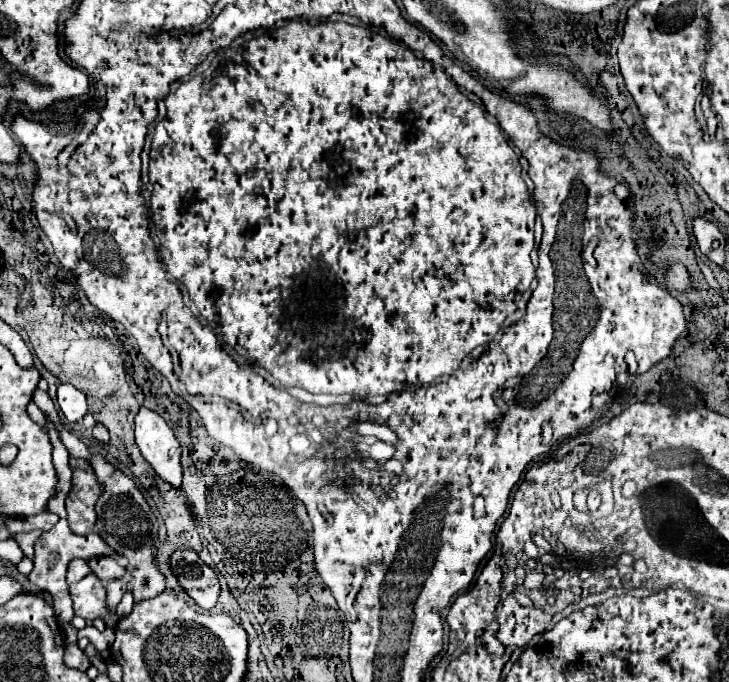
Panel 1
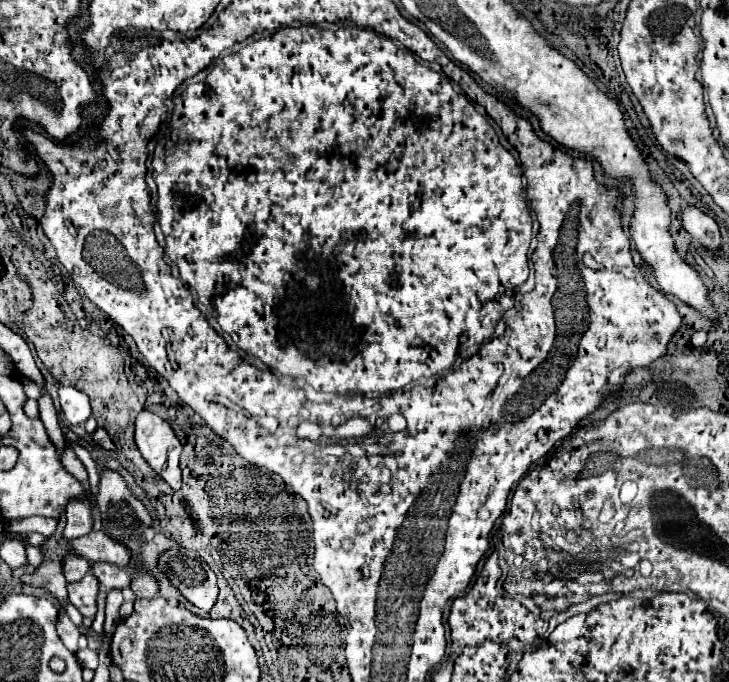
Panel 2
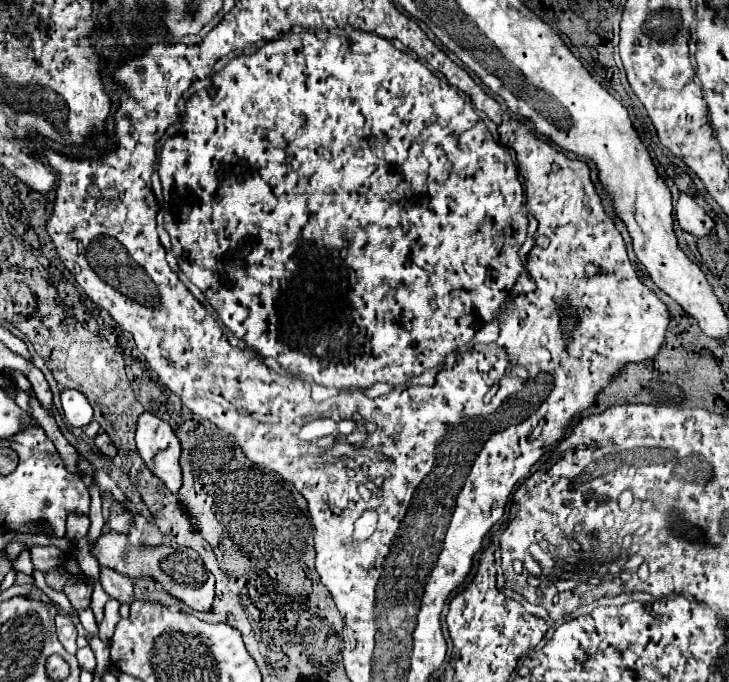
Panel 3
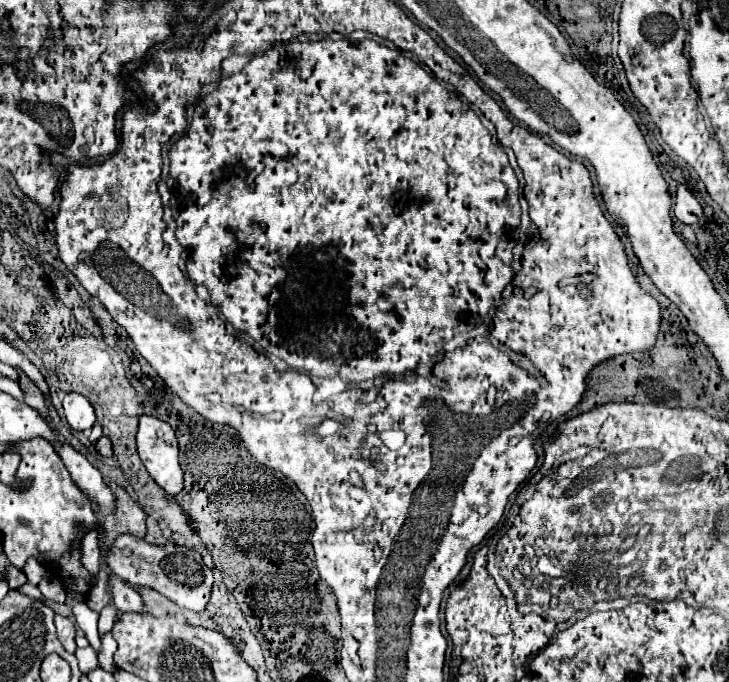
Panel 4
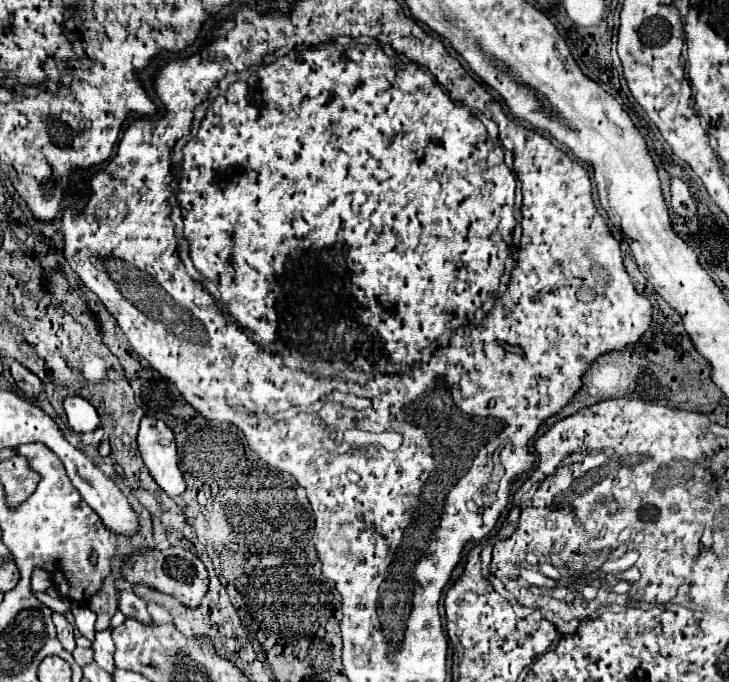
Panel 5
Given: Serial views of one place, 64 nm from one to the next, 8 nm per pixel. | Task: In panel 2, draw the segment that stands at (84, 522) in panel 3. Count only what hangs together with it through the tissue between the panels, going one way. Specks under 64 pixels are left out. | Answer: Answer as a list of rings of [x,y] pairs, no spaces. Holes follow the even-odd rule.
[[[76,500],[66,508],[64,538],[78,538],[92,532],[92,512],[90,500]]]

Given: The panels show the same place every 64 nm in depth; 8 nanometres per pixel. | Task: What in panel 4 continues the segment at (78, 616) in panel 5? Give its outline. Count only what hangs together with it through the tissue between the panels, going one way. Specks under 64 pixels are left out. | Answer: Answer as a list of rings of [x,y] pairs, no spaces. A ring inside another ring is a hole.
[[[86,602],[76,604],[76,606],[72,608],[72,612],[74,612],[74,618],[76,618],[78,628],[84,632],[84,636],[86,636],[88,642],[90,642],[90,646],[92,646],[94,650],[98,650],[98,648],[100,648],[100,636],[98,636],[98,612],[90,610],[90,608],[86,606]]]

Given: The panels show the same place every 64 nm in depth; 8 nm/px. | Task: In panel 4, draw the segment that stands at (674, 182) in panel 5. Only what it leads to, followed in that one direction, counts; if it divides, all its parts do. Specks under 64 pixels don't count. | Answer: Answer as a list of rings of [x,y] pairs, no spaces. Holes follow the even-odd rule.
[[[678,184],[676,188],[676,198],[674,198],[674,214],[680,222],[684,224],[700,224],[704,226],[706,224],[706,218],[704,218],[704,212],[702,212],[702,206],[698,204],[698,200],[690,194],[690,190],[684,186],[684,184]]]

